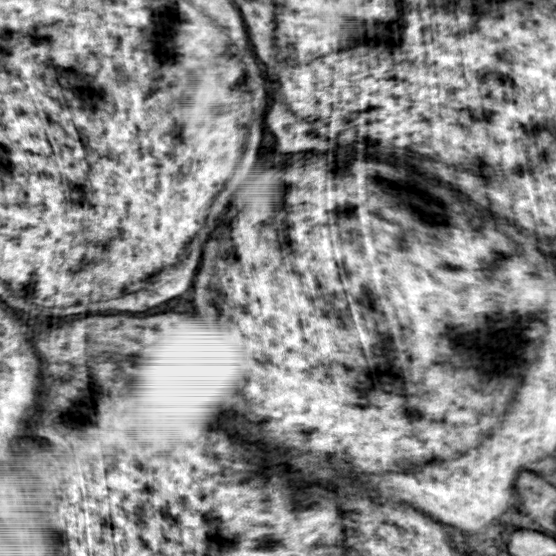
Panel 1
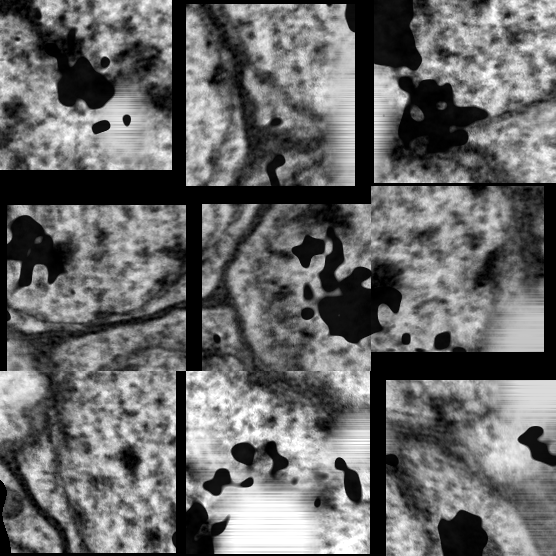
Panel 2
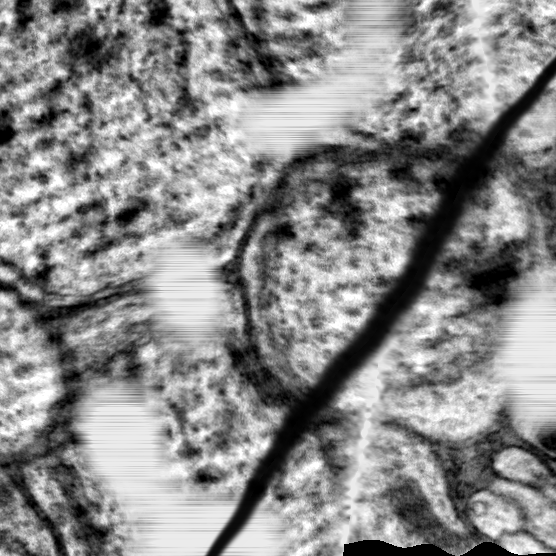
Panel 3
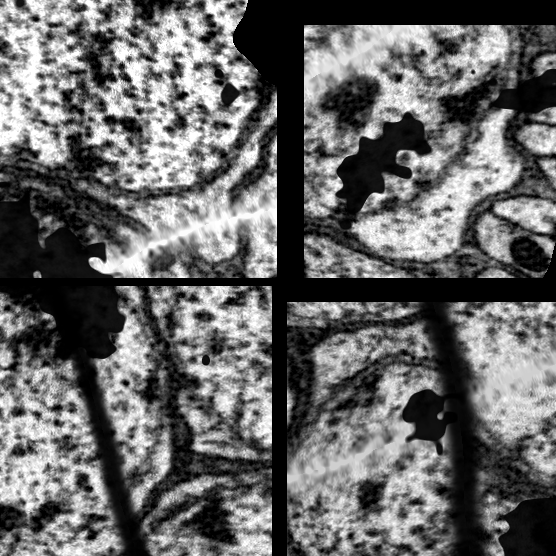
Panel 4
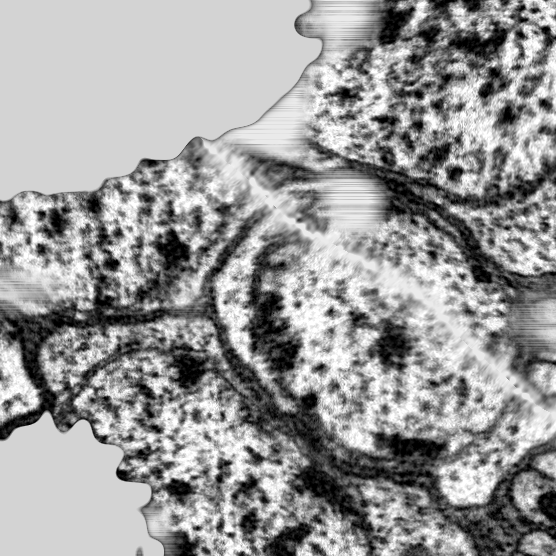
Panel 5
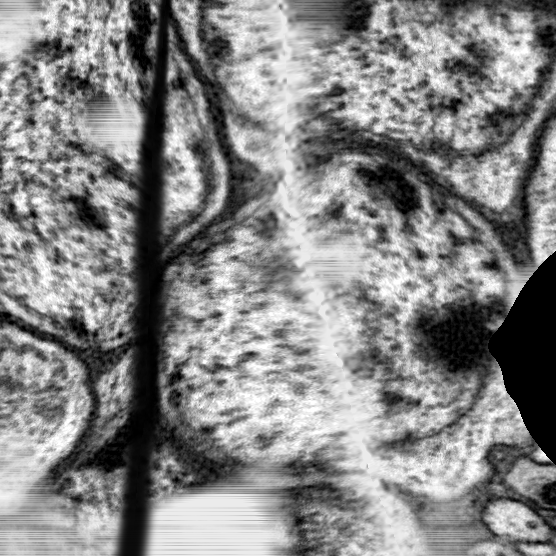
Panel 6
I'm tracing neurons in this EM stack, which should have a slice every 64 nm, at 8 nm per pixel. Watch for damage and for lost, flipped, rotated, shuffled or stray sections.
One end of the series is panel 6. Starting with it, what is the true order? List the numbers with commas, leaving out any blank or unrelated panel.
6, 1, 3, 4, 2, 5

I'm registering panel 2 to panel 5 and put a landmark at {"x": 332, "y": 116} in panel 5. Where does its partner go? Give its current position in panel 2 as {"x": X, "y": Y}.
{"x": 316, "y": 74}

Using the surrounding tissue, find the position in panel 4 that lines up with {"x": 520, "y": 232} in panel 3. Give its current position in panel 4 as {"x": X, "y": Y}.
{"x": 504, "y": 59}

